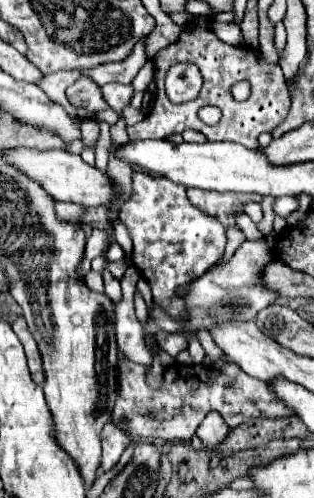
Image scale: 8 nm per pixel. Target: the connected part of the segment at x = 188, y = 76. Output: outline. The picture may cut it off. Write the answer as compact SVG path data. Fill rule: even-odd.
M179 63L173 75L173 103L193 101L201 91L201 71L191 63Z

